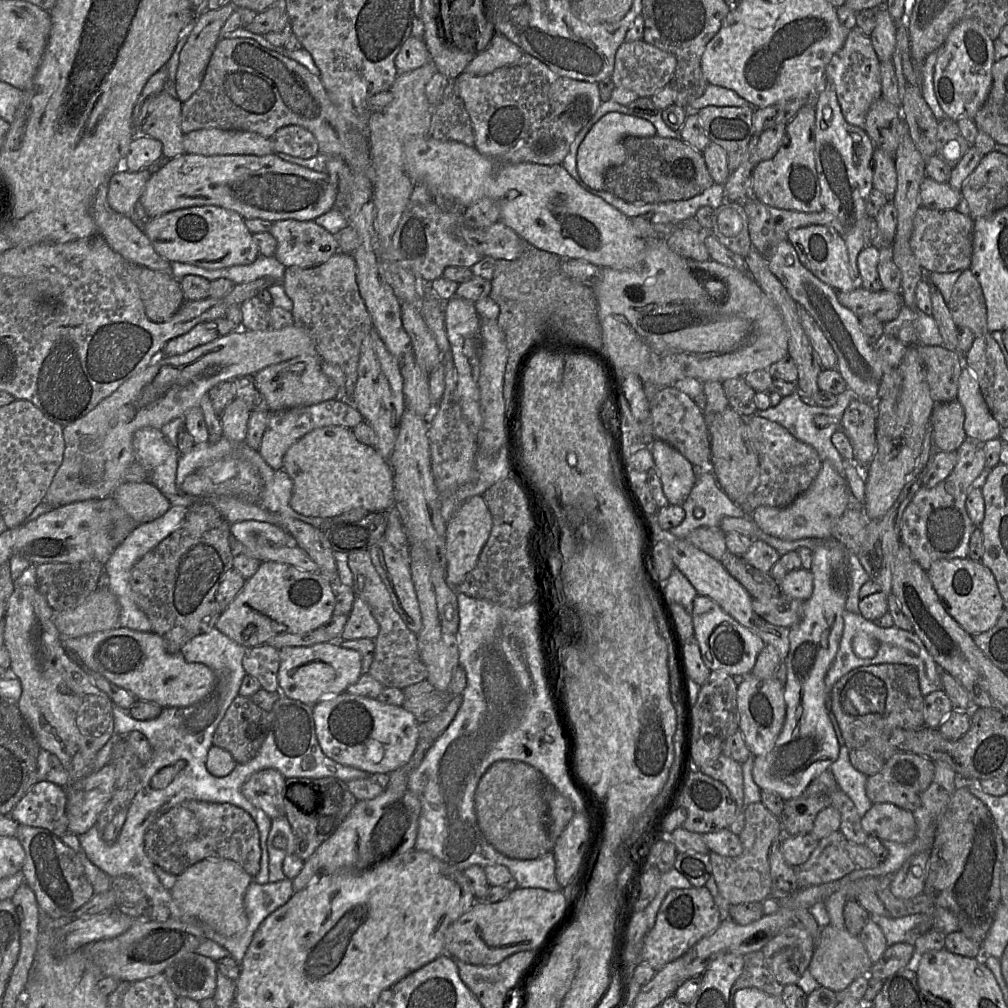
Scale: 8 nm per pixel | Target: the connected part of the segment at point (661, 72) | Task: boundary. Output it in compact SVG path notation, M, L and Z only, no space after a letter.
M643 39L624 42L616 52L612 81L615 87L631 90L639 97L651 97L671 80L677 60L674 55L646 43Z

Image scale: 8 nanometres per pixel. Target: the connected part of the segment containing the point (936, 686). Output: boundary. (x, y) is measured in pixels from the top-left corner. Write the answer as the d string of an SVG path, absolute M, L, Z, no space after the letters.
M847 610L843 613L843 619L844 630L839 650L825 677L825 706L840 747L843 746L845 742L837 719L832 712L830 693L836 682L853 669L862 666L887 663L910 665L914 666L918 671L920 690L924 697L934 691L943 690L941 668L929 654L924 643L914 632L905 631L896 626L882 628L877 626L874 621L865 619L860 613L852 613Z

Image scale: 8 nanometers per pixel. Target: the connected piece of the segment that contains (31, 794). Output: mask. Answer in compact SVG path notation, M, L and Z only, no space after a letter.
M45 780L36 782L10 816L20 825L45 828L62 838L69 832L65 788Z

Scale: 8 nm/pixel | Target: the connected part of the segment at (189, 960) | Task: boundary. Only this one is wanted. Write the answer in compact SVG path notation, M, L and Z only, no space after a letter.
M192 952L179 957L163 974L177 997L202 1001L215 993L216 961L202 954Z

